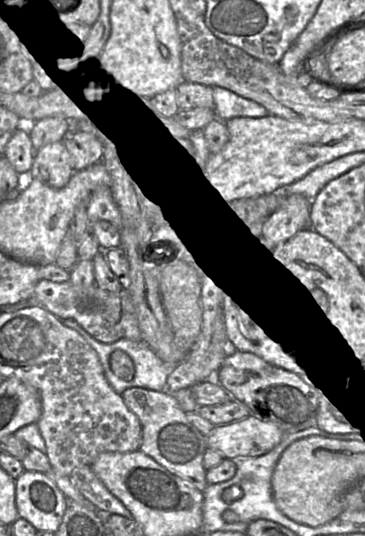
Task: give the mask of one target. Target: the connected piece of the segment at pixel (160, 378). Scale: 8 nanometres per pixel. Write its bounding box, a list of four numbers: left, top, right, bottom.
[62,318,178,394]

